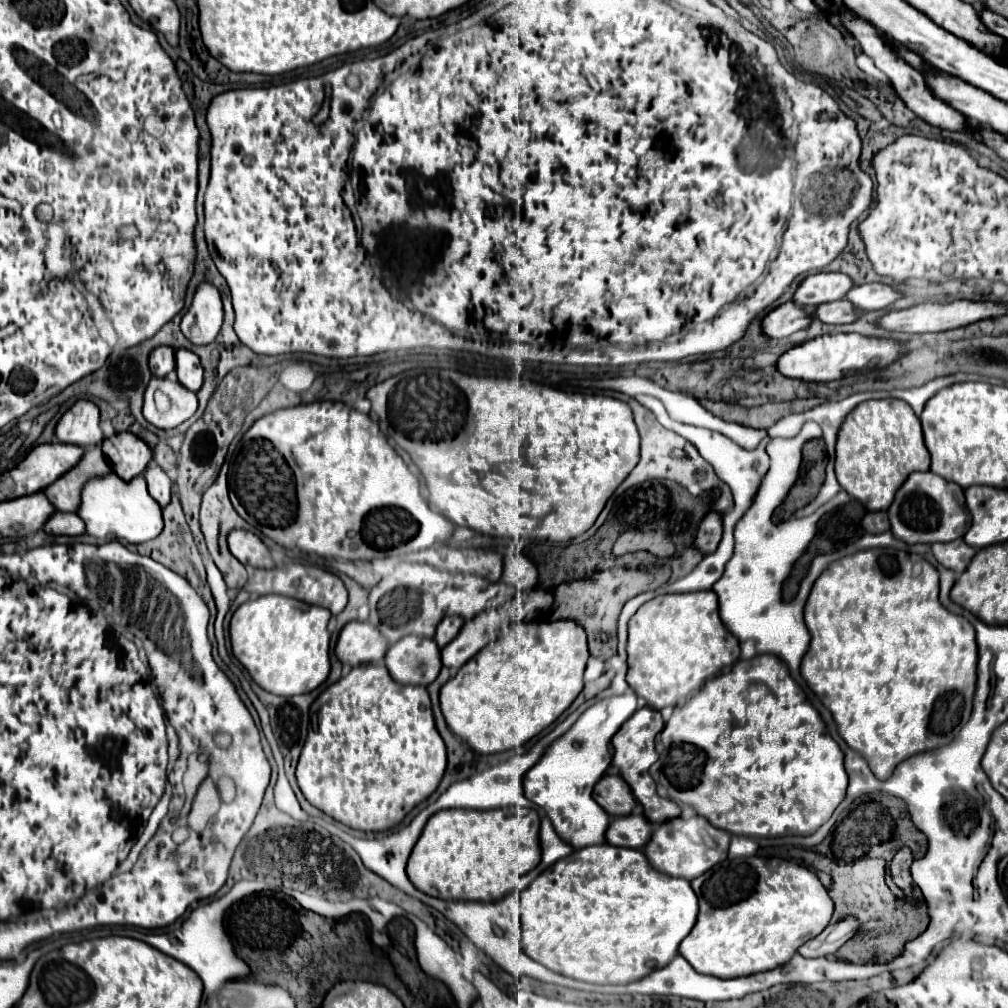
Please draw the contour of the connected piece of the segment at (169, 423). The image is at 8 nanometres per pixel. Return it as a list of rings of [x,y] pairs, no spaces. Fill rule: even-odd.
[[[152,377],[152,381],[148,383],[148,389],[144,393],[144,419],[148,423],[152,423],[158,429],[174,429],[180,423],[188,421],[198,409],[198,401],[196,395],[190,393],[188,389],[182,389],[182,385],[178,385],[178,381],[174,377]],[[156,391],[164,391],[170,399],[172,399],[172,409],[168,413],[158,413],[154,407],[154,393]]]

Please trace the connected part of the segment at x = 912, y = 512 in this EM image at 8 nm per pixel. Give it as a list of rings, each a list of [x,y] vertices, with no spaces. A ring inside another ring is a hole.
[[[916,471],[910,473],[904,485],[896,491],[894,503],[888,509],[890,517],[890,531],[894,537],[906,541],[908,545],[914,543],[936,543],[936,541],[954,541],[960,539],[966,531],[966,509],[964,509],[964,495],[962,487],[948,483],[940,475],[932,471]]]

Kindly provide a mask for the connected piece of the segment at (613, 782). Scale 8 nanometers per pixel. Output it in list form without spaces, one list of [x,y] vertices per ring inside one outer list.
[[[606,773],[594,787],[594,801],[606,809],[608,815],[628,815],[636,805],[630,785],[618,773]]]

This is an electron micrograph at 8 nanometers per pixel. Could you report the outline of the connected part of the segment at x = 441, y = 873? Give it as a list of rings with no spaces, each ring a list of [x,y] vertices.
[[[504,807],[490,811],[444,809],[434,813],[408,859],[410,881],[440,899],[496,901],[510,893],[510,875],[524,875],[540,861],[540,817],[536,809]]]

